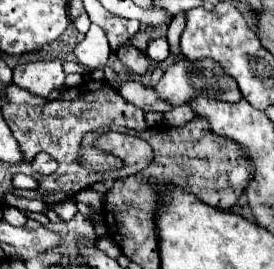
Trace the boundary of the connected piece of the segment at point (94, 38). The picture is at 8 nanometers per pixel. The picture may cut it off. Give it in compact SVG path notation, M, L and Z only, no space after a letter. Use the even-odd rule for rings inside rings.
M90 25L90 31L86 33L84 41L76 45L74 49L78 63L86 65L88 69L100 69L106 65L108 57L110 57L110 45L106 39L106 33L102 27L98 25Z

